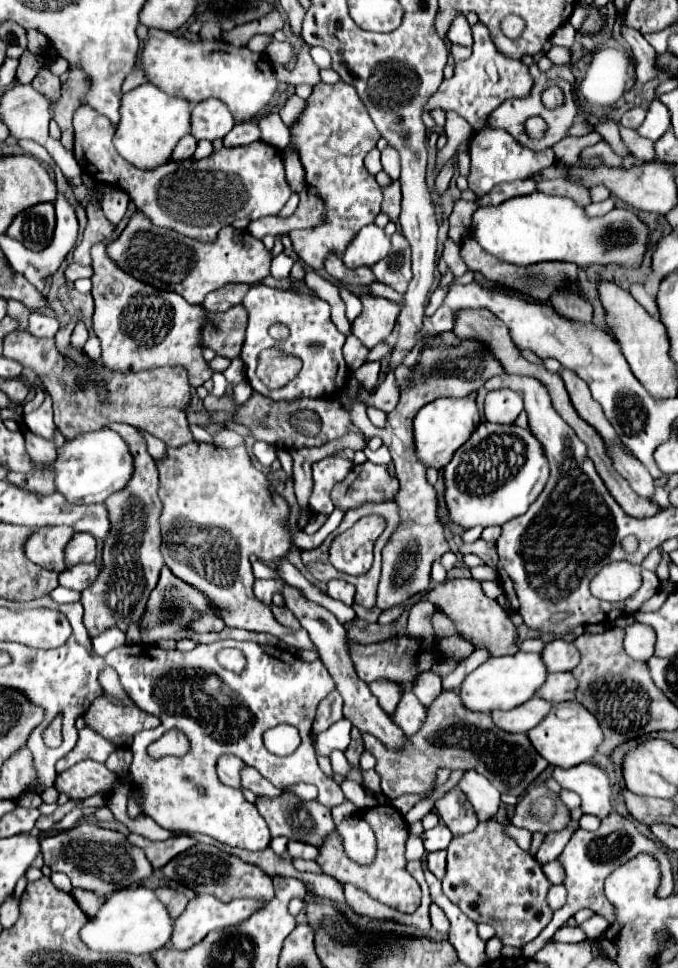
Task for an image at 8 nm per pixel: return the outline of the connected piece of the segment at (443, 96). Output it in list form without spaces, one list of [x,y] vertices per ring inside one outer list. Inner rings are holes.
[[[480,21],[476,25],[472,25],[472,35],[474,35],[472,57],[466,61],[458,61],[454,65],[454,77],[442,81],[438,91],[428,99],[426,111],[432,111],[436,107],[440,107],[444,111],[454,111],[460,117],[464,117],[474,127],[474,131],[480,131],[486,125],[488,115],[502,101],[512,99],[512,97],[528,97],[528,93],[534,85],[534,79],[524,63],[512,61],[510,57],[500,55],[486,25],[480,25]]]

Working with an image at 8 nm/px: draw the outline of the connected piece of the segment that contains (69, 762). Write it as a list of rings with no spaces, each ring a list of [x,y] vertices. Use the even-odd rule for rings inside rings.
[[[89,727],[81,729],[78,735],[76,749],[72,749],[70,755],[63,757],[56,763],[57,773],[66,771],[76,763],[80,763],[82,759],[96,759],[96,761],[104,763],[108,759],[108,755],[116,749],[110,741],[106,741],[102,735],[94,733]]]

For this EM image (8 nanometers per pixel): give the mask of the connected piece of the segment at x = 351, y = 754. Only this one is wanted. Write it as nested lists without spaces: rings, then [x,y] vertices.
[[[352,727],[352,743],[350,743],[350,745],[348,745],[348,749],[344,751],[344,755],[346,755],[348,763],[350,763],[354,769],[360,769],[358,759],[360,759],[360,753],[362,753],[362,751],[364,751],[362,735],[360,735],[360,731],[358,731],[356,727]]]

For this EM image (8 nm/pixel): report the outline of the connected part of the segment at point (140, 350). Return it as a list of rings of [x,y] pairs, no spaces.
[[[106,245],[92,247],[92,297],[94,297],[94,333],[102,345],[102,365],[108,371],[142,371],[154,367],[183,366],[192,387],[200,387],[212,377],[212,369],[200,357],[200,337],[204,327],[204,307],[190,305],[172,291],[158,291],[116,267],[106,255]]]

